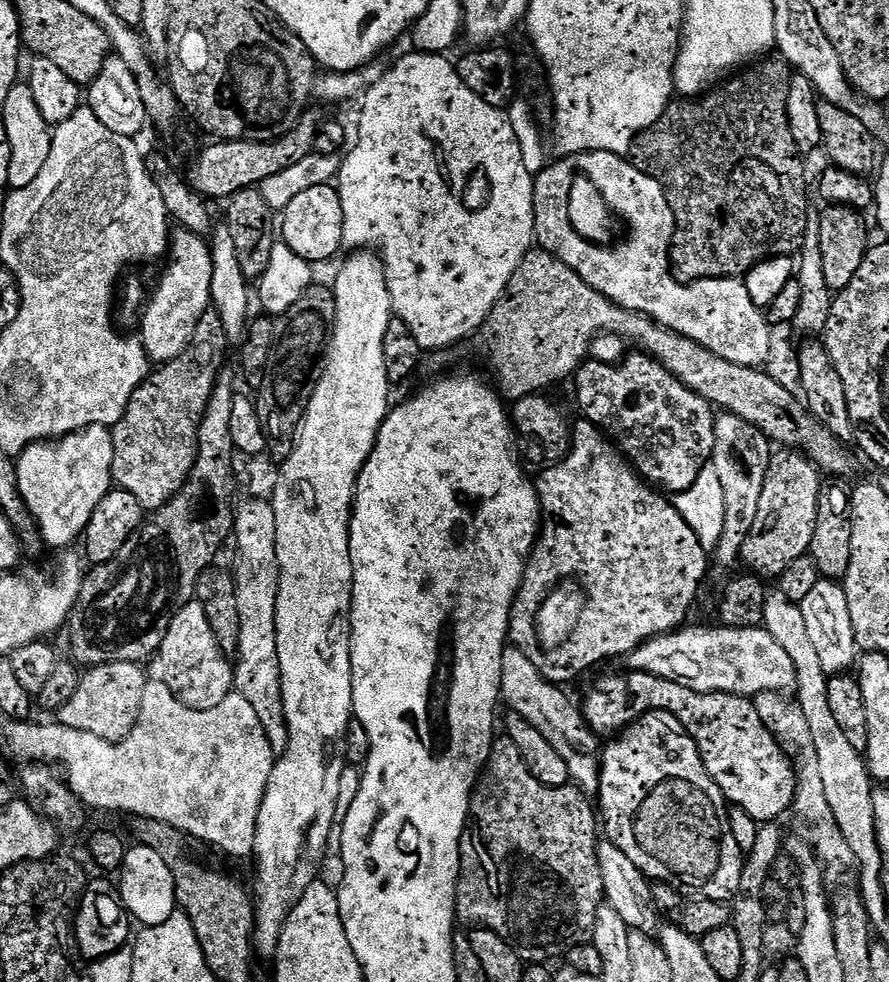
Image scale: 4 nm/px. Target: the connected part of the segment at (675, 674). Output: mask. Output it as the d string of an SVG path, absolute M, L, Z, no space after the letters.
M681 627L674 632L667 632L665 636L655 636L653 640L647 640L642 646L635 648L626 657L627 666L634 672L654 674L658 678L666 678L670 682L678 682L678 686L686 686L695 692L725 692L735 696L747 696L755 698L763 692L783 692L795 689L796 671L794 662L770 638L770 634L763 628L688 628Z

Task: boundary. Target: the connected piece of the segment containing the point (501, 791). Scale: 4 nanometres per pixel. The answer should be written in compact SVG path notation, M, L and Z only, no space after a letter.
M500 734L493 739L488 761L472 790L468 819L466 834L460 840L457 917L476 928L489 928L528 964L544 964L551 956L563 957L570 946L589 943L596 915L605 903L596 861L598 816L593 801L575 786L551 788L538 782L522 762L518 746Z

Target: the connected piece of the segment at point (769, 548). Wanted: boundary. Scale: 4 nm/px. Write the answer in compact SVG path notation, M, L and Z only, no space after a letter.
M773 451L766 470L766 482L762 482L758 514L754 518L754 526L750 526L746 542L742 542L739 555L749 573L761 578L779 578L786 566L811 553L821 487L822 473L804 453Z

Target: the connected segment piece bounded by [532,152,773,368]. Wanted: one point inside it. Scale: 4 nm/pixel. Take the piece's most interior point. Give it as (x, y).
(719, 314)

